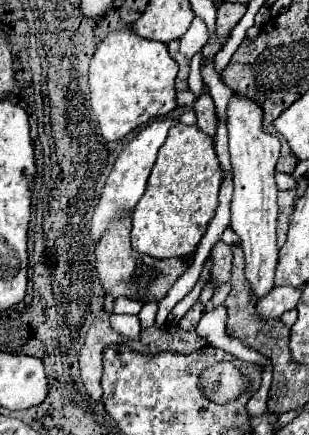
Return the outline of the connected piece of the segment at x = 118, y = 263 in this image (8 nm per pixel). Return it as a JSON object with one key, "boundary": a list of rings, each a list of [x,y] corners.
{"boundary":[[[125,218],[125,222],[117,222],[117,226],[111,226],[101,242],[95,248],[97,256],[97,274],[101,280],[101,288],[105,294],[113,298],[129,298],[137,302],[161,302],[165,294],[171,290],[175,280],[189,268],[183,258],[151,258],[145,254],[139,254],[131,248],[129,242],[129,232],[131,232],[131,218]]]}

